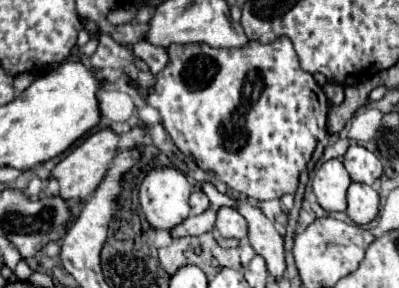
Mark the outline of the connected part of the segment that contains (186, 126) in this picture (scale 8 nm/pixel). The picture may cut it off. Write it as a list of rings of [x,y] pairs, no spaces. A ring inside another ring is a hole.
[[[282,36],[270,44],[250,42],[244,48],[212,48],[202,42],[170,44],[168,48],[172,48],[172,62],[158,74],[154,94],[144,92],[142,96],[148,106],[160,112],[176,148],[238,194],[256,200],[294,194],[298,176],[306,168],[316,142],[326,136],[328,104],[324,104],[322,86],[314,84],[312,74],[300,70],[292,42]]]

